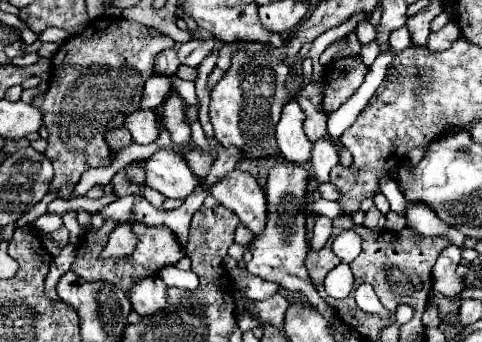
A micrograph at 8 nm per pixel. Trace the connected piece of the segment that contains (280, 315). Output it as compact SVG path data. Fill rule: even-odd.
M274 294L272 298L266 298L264 302L248 302L248 308L250 312L260 318L262 324L270 322L274 326L284 326L284 314L286 314L286 308L288 308L288 300L282 296L282 294Z

